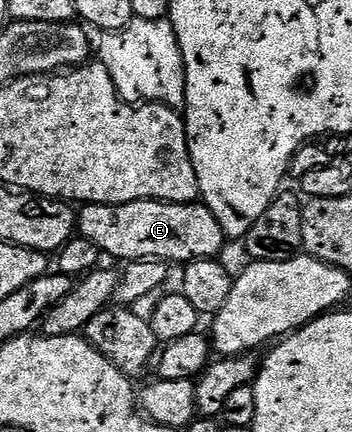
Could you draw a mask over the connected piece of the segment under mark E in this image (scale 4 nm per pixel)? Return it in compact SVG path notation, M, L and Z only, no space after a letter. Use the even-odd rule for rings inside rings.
M136 200L126 204L86 204L75 216L75 224L84 239L92 240L106 257L114 256L120 262L134 260L160 260L162 262L188 262L190 260L211 260L220 257L221 247L227 244L227 237L221 231L215 214L204 203L164 204L162 200Z

